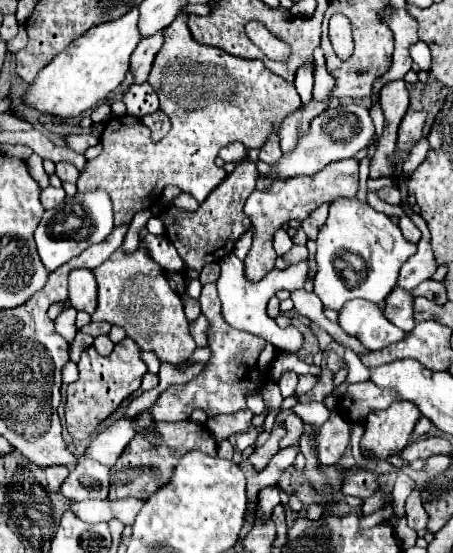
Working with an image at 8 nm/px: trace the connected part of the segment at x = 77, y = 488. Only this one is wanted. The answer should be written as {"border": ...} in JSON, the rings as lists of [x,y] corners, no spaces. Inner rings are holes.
{"border":[[[80,457],[76,467],[60,485],[60,493],[66,499],[106,499],[110,485],[110,469],[98,461]]]}

